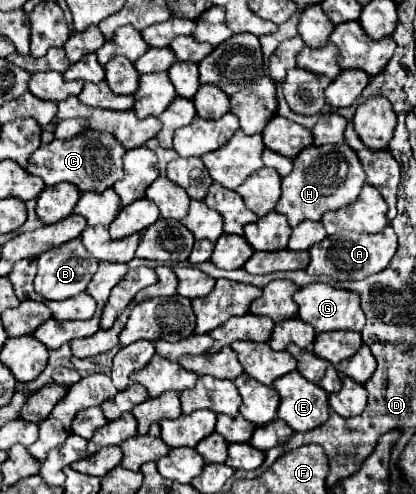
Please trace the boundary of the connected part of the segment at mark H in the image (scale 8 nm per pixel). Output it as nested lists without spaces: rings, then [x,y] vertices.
[[[324,144],[324,146],[306,146],[294,160],[294,170],[282,178],[282,196],[276,204],[276,212],[288,218],[288,224],[294,228],[302,220],[320,220],[322,214],[330,210],[340,210],[340,206],[352,204],[362,186],[366,174],[362,170],[356,152],[346,144]]]

